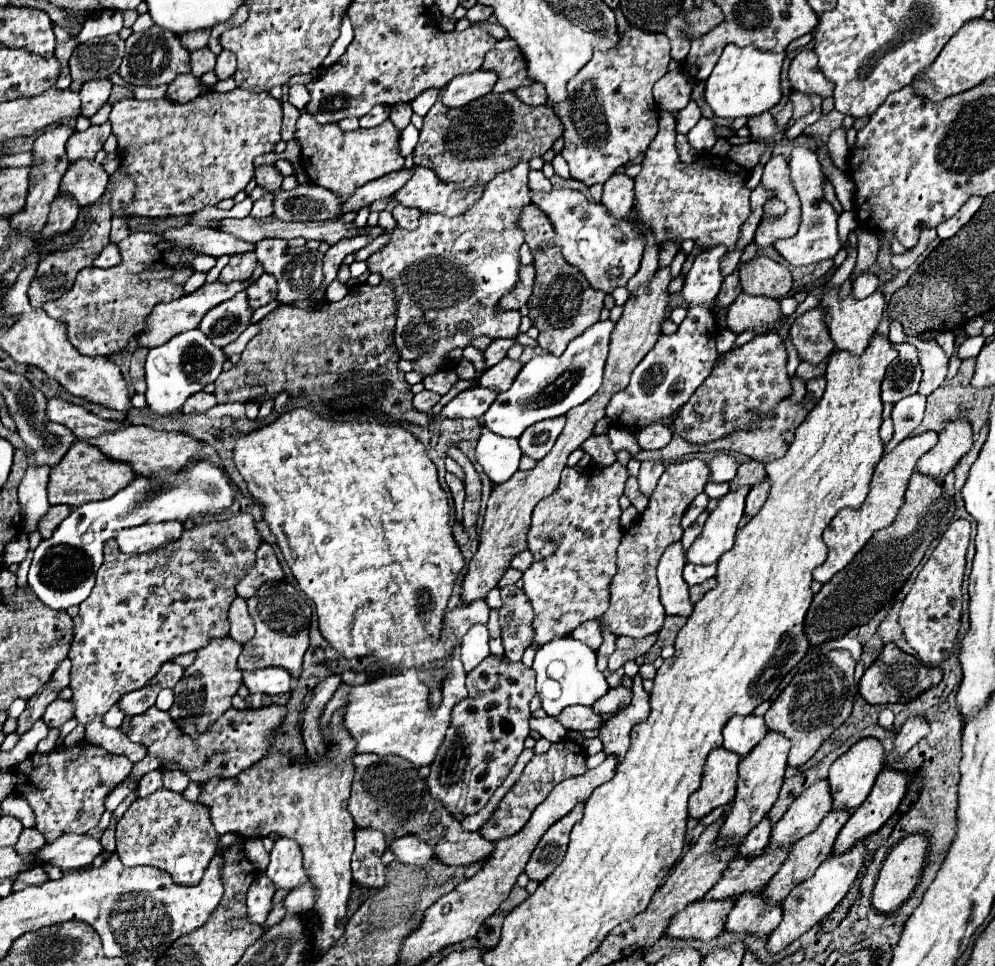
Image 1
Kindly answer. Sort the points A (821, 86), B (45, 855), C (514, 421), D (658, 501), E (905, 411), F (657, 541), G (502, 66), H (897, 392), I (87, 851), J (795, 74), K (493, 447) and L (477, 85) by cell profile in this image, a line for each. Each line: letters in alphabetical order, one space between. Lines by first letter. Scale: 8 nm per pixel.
A J
B I
C
D F
E
G
H
K
L

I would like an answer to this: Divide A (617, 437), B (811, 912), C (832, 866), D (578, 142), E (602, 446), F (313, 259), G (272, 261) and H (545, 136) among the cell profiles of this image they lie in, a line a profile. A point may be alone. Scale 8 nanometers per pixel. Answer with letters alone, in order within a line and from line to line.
A
B C
D
E
F G
H

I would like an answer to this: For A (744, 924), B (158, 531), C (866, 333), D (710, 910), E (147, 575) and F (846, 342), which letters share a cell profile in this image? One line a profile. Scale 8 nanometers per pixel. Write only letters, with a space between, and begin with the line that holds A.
A
B
C F
D
E

